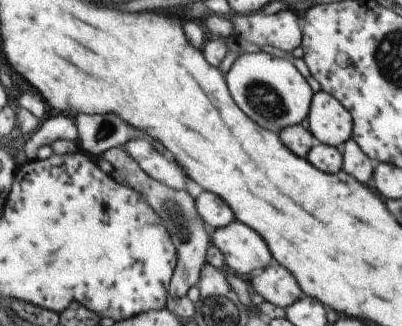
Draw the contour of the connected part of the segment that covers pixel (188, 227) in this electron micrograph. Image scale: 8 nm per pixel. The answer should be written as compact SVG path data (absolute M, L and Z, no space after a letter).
M121 147L107 149L97 158L93 158L95 161L99 159L109 162L112 166L113 175L131 190L138 193L146 201L147 206L153 210L153 214L158 215L160 223L168 232L176 252L176 263L168 286L169 297L182 297L190 286L196 284L200 268L205 263L205 250L210 242L208 228L204 225L203 219L197 214L194 200L187 193L187 190L173 190L147 176Z

